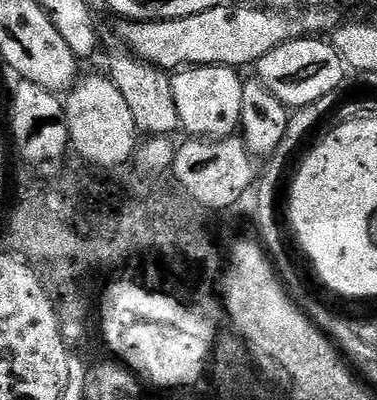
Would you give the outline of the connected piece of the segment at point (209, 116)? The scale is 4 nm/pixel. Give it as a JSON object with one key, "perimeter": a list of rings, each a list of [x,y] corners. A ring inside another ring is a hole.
{"perimeter":[[[188,66],[171,78],[180,127],[196,138],[229,138],[241,126],[244,79],[233,66]]]}

